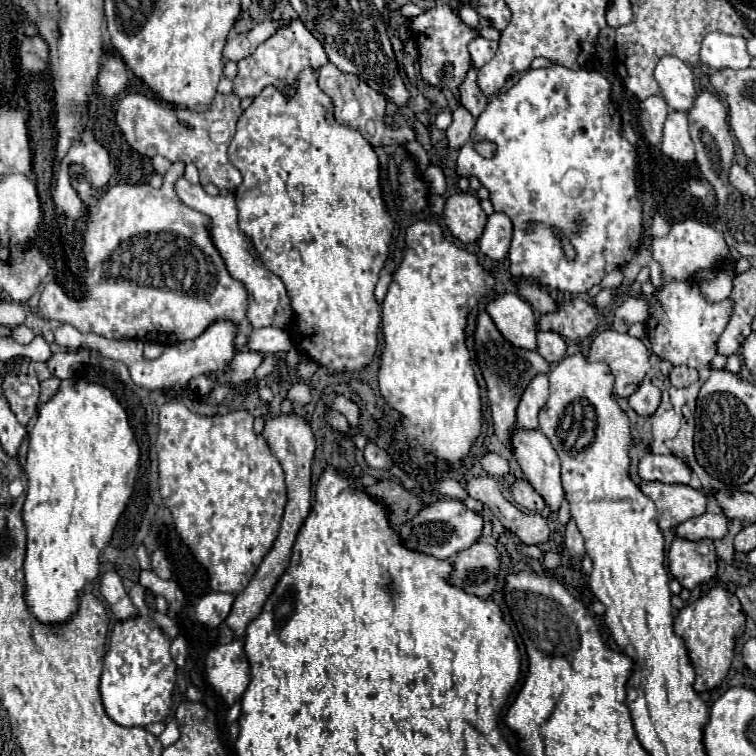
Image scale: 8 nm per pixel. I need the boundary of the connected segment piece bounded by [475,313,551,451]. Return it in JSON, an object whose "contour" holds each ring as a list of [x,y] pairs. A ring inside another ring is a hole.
{"contour":[[[479,313],[479,321],[477,321],[477,329],[475,329],[475,353],[477,353],[477,365],[481,367],[485,383],[487,383],[487,397],[491,403],[495,435],[511,451],[511,437],[513,437],[513,431],[517,425],[515,411],[517,411],[519,399],[535,375],[539,375],[539,373],[547,375],[551,371],[551,363],[547,363],[537,351],[513,347],[499,333],[499,329],[495,327],[493,319],[487,313]]]}

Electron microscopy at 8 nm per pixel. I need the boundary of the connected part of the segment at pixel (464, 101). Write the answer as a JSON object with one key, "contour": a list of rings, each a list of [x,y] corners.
{"contour":[[[471,67],[465,83],[461,85],[461,91],[459,91],[459,99],[461,99],[461,105],[473,115],[473,117],[479,117],[479,113],[487,107],[487,97],[481,93],[481,89],[477,87],[477,75],[475,75],[475,69]]]}

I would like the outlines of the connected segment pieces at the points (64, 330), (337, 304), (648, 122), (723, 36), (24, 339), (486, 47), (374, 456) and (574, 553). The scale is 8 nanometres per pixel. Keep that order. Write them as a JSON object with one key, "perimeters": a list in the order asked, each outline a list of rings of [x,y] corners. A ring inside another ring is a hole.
{"perimeters":[[[[217,321],[213,325],[209,325],[209,329],[193,339],[193,341],[181,341],[181,343],[173,343],[173,345],[167,345],[163,355],[159,359],[153,359],[153,361],[147,361],[141,357],[141,343],[137,339],[121,339],[121,341],[113,341],[113,339],[105,339],[101,335],[93,335],[93,333],[81,333],[77,331],[73,325],[69,323],[61,323],[57,329],[55,329],[55,341],[67,349],[75,349],[77,343],[81,343],[81,339],[89,339],[89,343],[93,343],[93,349],[99,351],[101,355],[109,357],[109,359],[117,359],[117,361],[123,361],[129,371],[131,371],[131,377],[133,381],[147,389],[147,391],[181,391],[187,387],[187,383],[197,377],[197,375],[203,375],[203,373],[221,373],[225,369],[229,369],[229,359],[233,357],[235,353],[235,347],[233,347],[233,339],[235,339],[235,325],[229,323],[229,321]]],[[[303,69],[295,83],[291,83],[289,87],[285,87],[285,91],[293,91],[291,97],[287,97],[283,91],[279,91],[275,85],[267,85],[255,99],[253,103],[241,113],[239,121],[237,121],[237,133],[227,149],[229,161],[233,167],[237,167],[243,175],[243,183],[237,187],[235,197],[237,197],[237,209],[239,209],[239,227],[241,231],[245,231],[245,235],[249,235],[253,239],[253,245],[257,247],[257,251],[261,253],[261,261],[265,263],[265,267],[269,267],[269,271],[273,271],[275,275],[281,277],[281,281],[285,283],[289,297],[291,297],[291,307],[295,311],[295,333],[293,333],[293,325],[291,325],[291,335],[299,347],[299,331],[305,335],[305,341],[301,345],[301,351],[309,355],[309,359],[317,361],[319,365],[327,367],[329,371],[359,371],[363,369],[375,349],[377,349],[377,327],[379,327],[379,303],[375,301],[373,289],[375,283],[379,279],[379,271],[385,265],[387,259],[387,251],[389,251],[389,241],[391,241],[391,231],[393,231],[393,219],[385,209],[383,197],[381,197],[381,187],[379,187],[379,161],[377,161],[377,153],[373,151],[373,147],[369,145],[369,141],[361,135],[359,129],[347,127],[347,125],[339,125],[333,117],[333,101],[329,99],[329,95],[325,95],[321,91],[321,87],[317,85],[317,75],[313,69]]],[[[653,95],[645,101],[641,101],[641,105],[639,105],[639,123],[641,123],[645,139],[651,145],[661,143],[661,131],[663,131],[663,123],[667,119],[667,113],[669,113],[669,107],[667,107],[667,103],[661,95]]],[[[711,31],[701,45],[701,63],[711,69],[745,69],[751,63],[747,41],[741,35]]],[[[20,325],[12,330],[12,337],[23,345],[27,345],[27,343],[31,343],[31,339],[33,339],[33,331],[29,329],[29,327],[25,327],[25,325]]],[[[477,37],[477,39],[473,39],[473,43],[469,43],[469,53],[473,57],[475,69],[489,63],[493,59],[495,51],[497,51],[497,43],[489,41],[489,39],[483,39],[483,37]]],[[[375,443],[365,445],[365,461],[373,469],[391,469],[395,465],[391,453],[383,447],[377,447]]],[[[571,519],[569,525],[565,527],[565,551],[573,557],[573,559],[583,559],[585,555],[585,545],[583,545],[583,537],[575,525],[575,521]]]]}

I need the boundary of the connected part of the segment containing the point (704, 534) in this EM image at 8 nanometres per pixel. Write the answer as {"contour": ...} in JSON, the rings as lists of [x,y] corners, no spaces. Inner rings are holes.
{"contour":[[[703,513],[701,517],[693,517],[683,521],[675,535],[687,541],[701,541],[701,539],[723,539],[727,535],[727,517],[723,513]]]}

